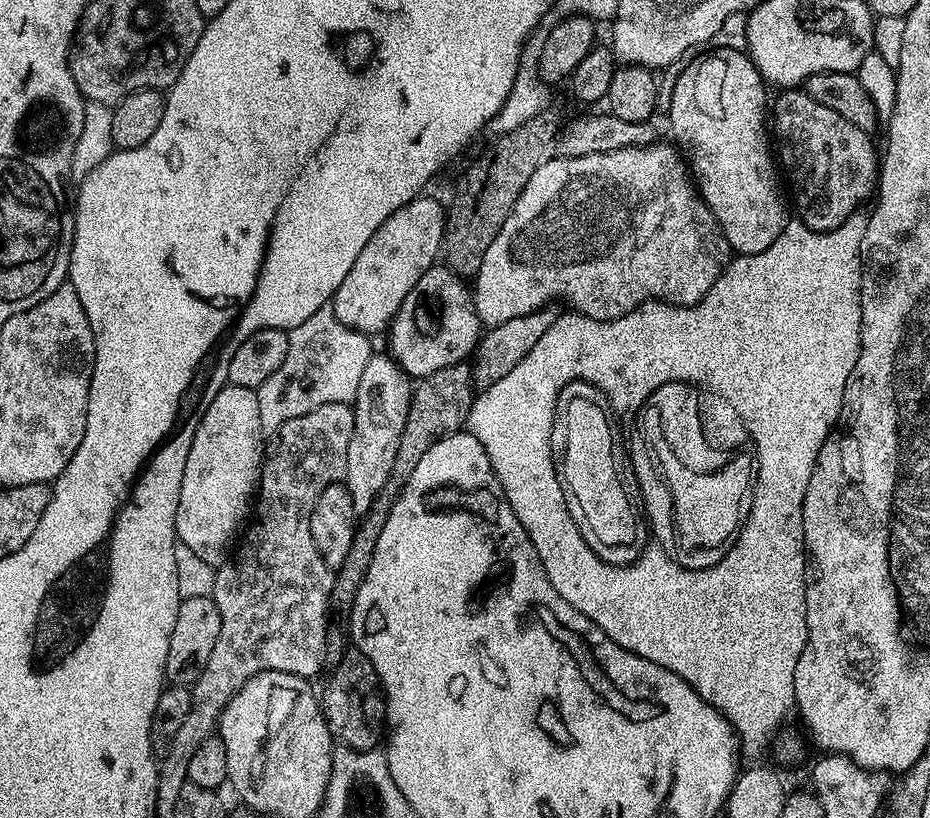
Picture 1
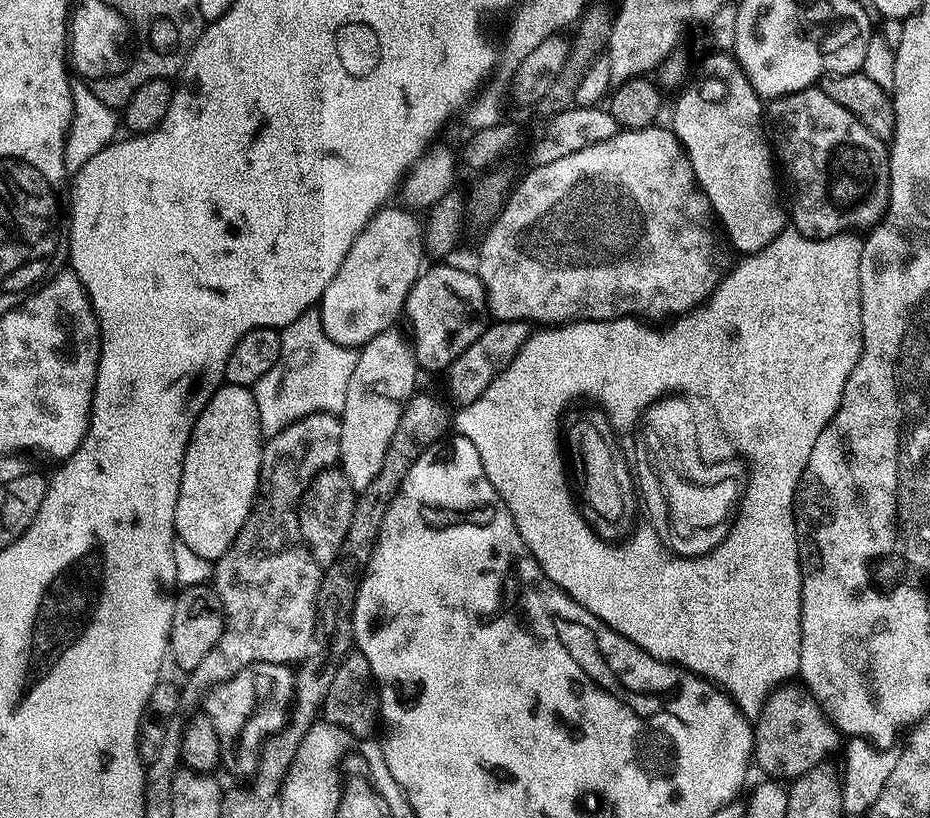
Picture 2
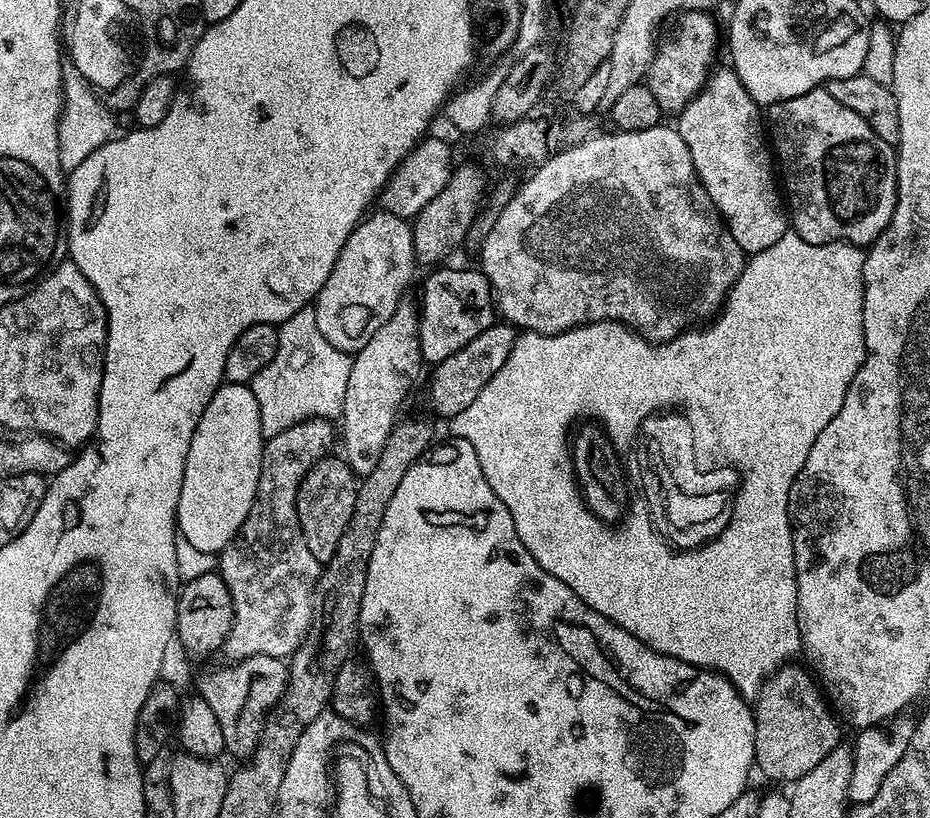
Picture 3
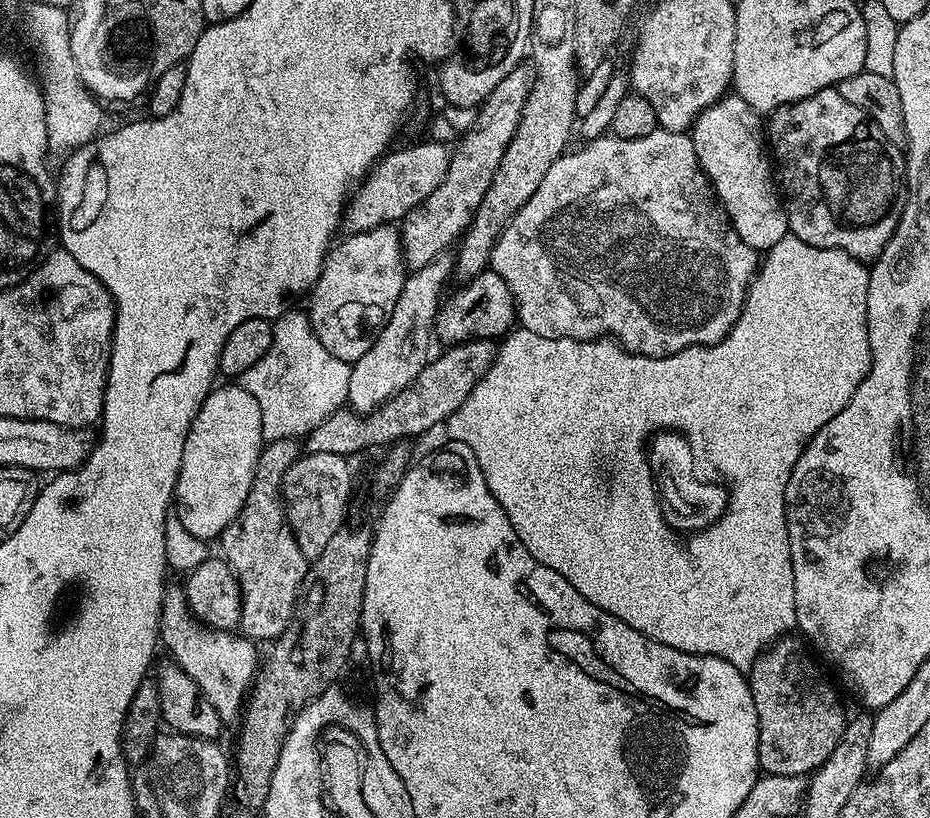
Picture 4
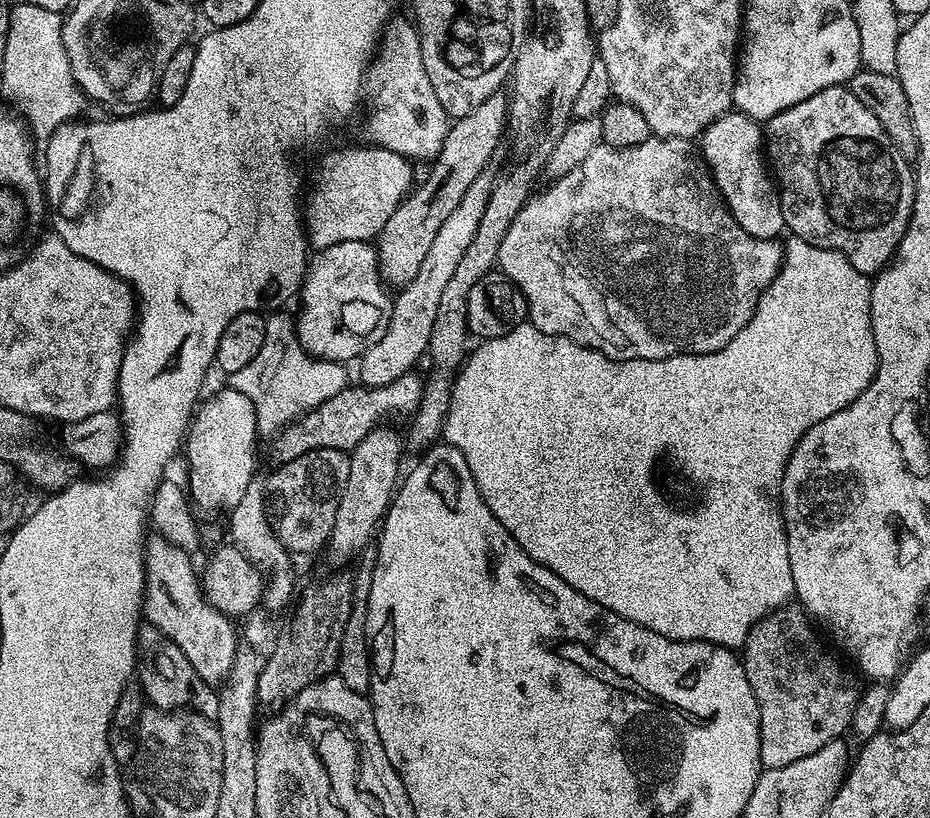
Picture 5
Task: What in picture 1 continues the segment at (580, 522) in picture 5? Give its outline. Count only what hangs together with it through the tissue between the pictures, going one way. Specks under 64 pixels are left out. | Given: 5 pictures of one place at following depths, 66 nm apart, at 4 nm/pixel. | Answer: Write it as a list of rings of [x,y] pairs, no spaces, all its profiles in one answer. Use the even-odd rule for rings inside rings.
[[[860,210],[830,232],[814,232],[799,222],[785,223],[783,232],[778,234],[778,238],[774,238],[774,242],[770,242],[770,246],[766,246],[766,250],[753,256],[737,255],[698,304],[677,306],[663,302],[645,302],[634,311],[626,313],[625,316],[619,316],[617,320],[595,320],[573,311],[569,311],[568,316],[557,315],[555,322],[546,330],[546,334],[538,338],[534,350],[530,350],[530,354],[526,354],[526,358],[522,358],[522,362],[518,362],[518,366],[514,366],[514,370],[506,374],[506,378],[498,378],[494,386],[483,389],[473,399],[472,408],[468,411],[467,431],[471,432],[474,438],[478,438],[478,442],[482,442],[482,450],[486,450],[486,458],[490,458],[490,466],[498,478],[500,489],[504,491],[506,502],[510,502],[510,510],[514,510],[522,530],[526,530],[535,559],[539,560],[546,570],[546,578],[550,586],[554,586],[554,590],[558,590],[558,594],[562,594],[562,598],[566,598],[566,602],[570,602],[574,610],[586,614],[590,622],[597,624],[611,640],[618,642],[618,646],[678,674],[678,678],[686,681],[701,698],[710,702],[710,706],[714,706],[732,723],[741,745],[747,751],[749,748],[750,751],[756,752],[764,743],[765,747],[780,726],[778,724],[787,714],[788,708],[790,712],[796,702],[794,666],[798,666],[798,658],[808,641],[806,594],[804,593],[806,553],[802,534],[802,502],[806,486],[810,482],[810,474],[816,465],[818,450],[822,448],[826,438],[835,428],[837,420],[840,419],[846,382],[850,378],[850,370],[854,370],[854,362],[858,362],[860,357],[860,332],[864,328],[860,305],[862,271],[860,243],[862,238],[866,238],[867,225],[868,216]],[[575,380],[585,380],[587,384],[593,384],[610,408],[612,403],[611,411],[616,414],[619,414],[623,408],[632,408],[632,404],[640,407],[640,400],[650,399],[654,390],[666,386],[672,380],[700,380],[700,384],[708,384],[708,388],[716,388],[716,392],[724,392],[724,396],[728,396],[728,400],[736,404],[736,412],[740,412],[740,416],[748,420],[748,428],[752,428],[752,436],[760,440],[760,488],[756,488],[756,508],[752,508],[752,520],[748,520],[748,528],[744,528],[744,536],[740,536],[740,544],[730,545],[732,556],[728,556],[728,560],[724,560],[720,568],[712,568],[712,572],[703,572],[701,568],[696,568],[692,572],[680,572],[676,564],[668,564],[668,560],[664,560],[664,555],[657,551],[652,564],[653,584],[647,584],[646,581],[640,580],[635,563],[607,564],[602,562],[598,554],[594,554],[594,550],[590,550],[586,538],[582,538],[580,527],[572,517],[568,497],[564,495],[564,488],[560,485],[558,464],[552,450],[552,419],[556,413],[556,399],[563,388],[573,384]]]

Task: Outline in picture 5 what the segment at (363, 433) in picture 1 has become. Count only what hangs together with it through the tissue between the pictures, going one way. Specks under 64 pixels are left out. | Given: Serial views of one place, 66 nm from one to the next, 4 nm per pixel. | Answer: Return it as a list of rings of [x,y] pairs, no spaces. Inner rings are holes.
[[[488,174],[479,176],[474,186],[466,190],[462,202],[458,202],[458,207],[450,212],[450,218],[446,218],[446,222],[438,230],[438,235],[430,246],[430,254],[426,254],[418,274],[414,274],[414,278],[410,278],[410,282],[397,291],[400,293],[395,293],[392,301],[392,317],[386,334],[382,334],[382,338],[374,347],[367,348],[358,361],[361,385],[381,388],[393,384],[396,380],[402,379],[406,373],[413,371],[420,356],[422,360],[427,353],[430,330],[434,330],[434,318],[438,318],[438,302],[442,302],[442,290],[448,285],[449,279],[458,267],[458,261],[466,251],[466,246],[470,246],[474,230],[478,230],[478,222],[486,210],[488,194],[494,183],[493,177],[490,176]]]

